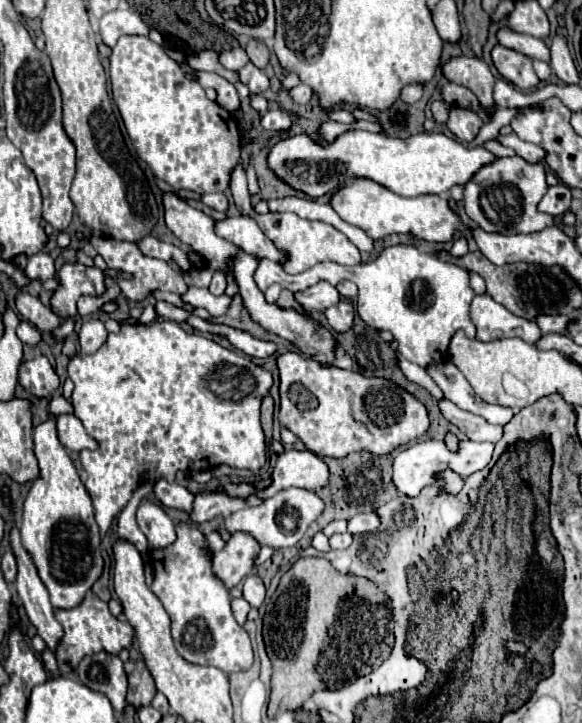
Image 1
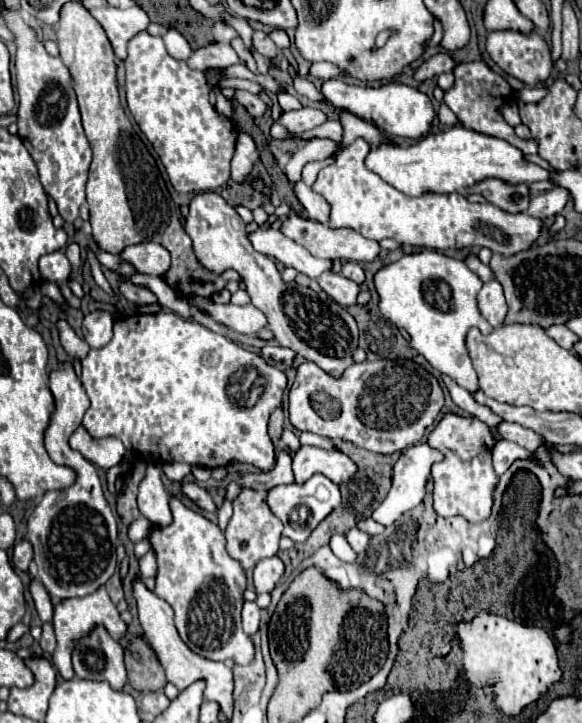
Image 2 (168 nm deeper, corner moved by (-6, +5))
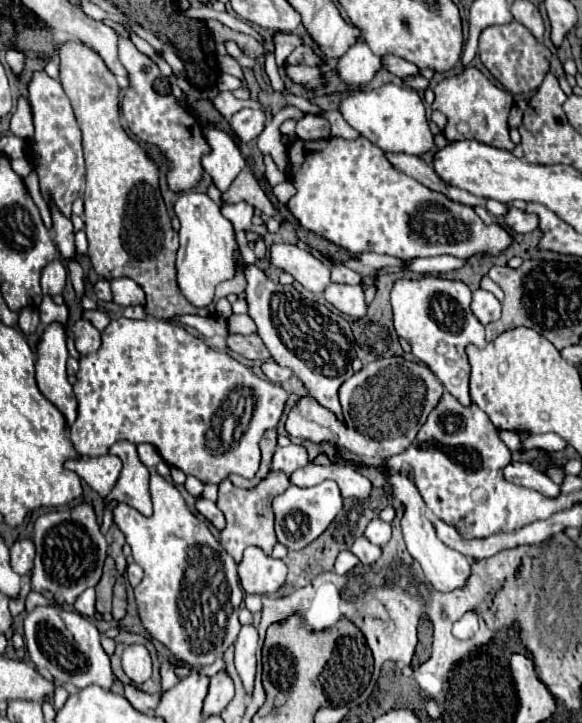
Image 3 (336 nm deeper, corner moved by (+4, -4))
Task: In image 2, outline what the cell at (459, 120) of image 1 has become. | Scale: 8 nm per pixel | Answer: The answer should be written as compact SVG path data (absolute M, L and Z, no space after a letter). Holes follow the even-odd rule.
M473 61L473 63L459 63L453 69L453 75L455 75L455 85L445 91L443 101L445 101L445 105L451 107L451 111L457 115L457 119L459 119L459 123L463 127L473 129L473 131L479 131L479 133L485 133L485 135L491 135L491 137L505 139L511 145L519 147L527 155L537 153L535 141L533 139L529 139L529 141L519 139L515 135L513 127L501 115L501 107L511 99L513 89L509 87L509 83L499 73L491 71L485 61ZM509 89L511 89L511 93L509 93Z

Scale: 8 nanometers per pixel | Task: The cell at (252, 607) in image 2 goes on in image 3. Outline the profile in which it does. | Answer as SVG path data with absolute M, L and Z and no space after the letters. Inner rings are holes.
M241 626L239 638L235 642L235 668L243 680L247 694L253 692L255 648L257 648L257 630L253 626Z

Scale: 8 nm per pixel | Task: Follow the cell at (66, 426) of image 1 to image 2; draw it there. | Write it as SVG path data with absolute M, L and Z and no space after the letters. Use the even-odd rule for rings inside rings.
M79 427L73 437L71 437L71 449L79 451L87 461L101 469L111 469L119 465L125 457L125 447L119 439L115 437L105 437L105 439L93 439L83 427Z

